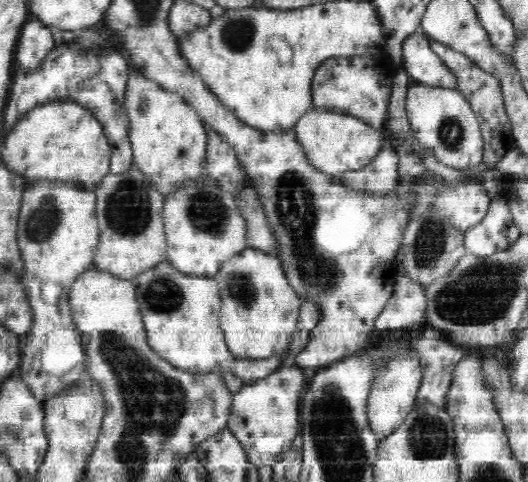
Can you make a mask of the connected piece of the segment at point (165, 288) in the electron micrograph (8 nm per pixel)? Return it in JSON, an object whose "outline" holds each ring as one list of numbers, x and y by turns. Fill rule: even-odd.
{"outline":[[164,260,131,280,148,339,148,346,173,366,191,373,233,373,245,384,266,377,283,364,283,353,266,359,234,358,220,326,220,290,214,278,183,274]]}

